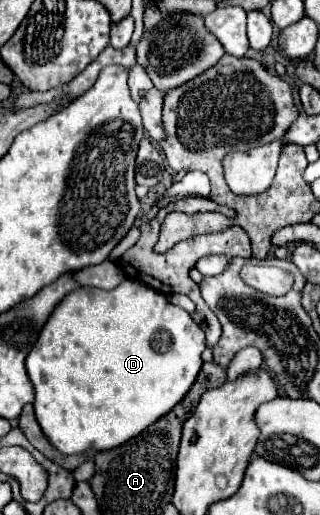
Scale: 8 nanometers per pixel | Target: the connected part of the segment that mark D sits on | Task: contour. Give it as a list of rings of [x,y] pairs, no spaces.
[[[125,279],[123,283],[119,283],[115,289],[111,291],[103,291],[103,289],[90,289],[89,287],[79,287],[77,291],[71,291],[69,295],[65,295],[65,299],[61,299],[61,303],[57,303],[57,307],[53,309],[53,315],[47,319],[45,327],[39,333],[39,339],[35,341],[33,349],[29,351],[25,365],[27,365],[27,373],[29,379],[35,387],[35,417],[43,429],[43,433],[47,435],[47,439],[53,443],[55,449],[59,449],[65,455],[73,455],[73,453],[81,453],[85,449],[95,449],[95,451],[103,451],[103,449],[113,449],[121,443],[125,443],[127,439],[139,435],[143,429],[147,429],[151,423],[155,423],[159,417],[163,417],[165,413],[169,413],[183,397],[185,393],[191,389],[203,359],[201,353],[205,351],[207,343],[205,343],[205,333],[201,331],[201,327],[191,319],[191,315],[169,303],[165,295],[157,293],[155,289],[133,281],[133,279]]]

